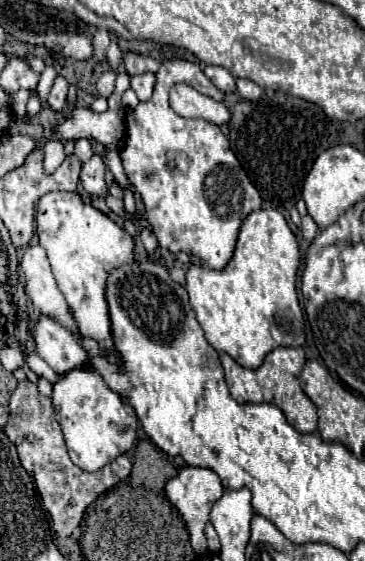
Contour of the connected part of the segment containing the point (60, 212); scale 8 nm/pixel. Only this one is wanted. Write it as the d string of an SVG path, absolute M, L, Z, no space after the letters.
M49 192L41 196L37 204L37 236L47 250L53 276L77 320L79 334L99 340L107 358L119 362L119 356L113 352L105 280L109 270L133 262L133 238L77 192Z

